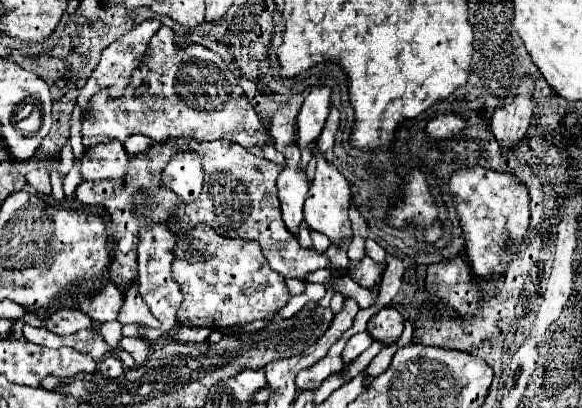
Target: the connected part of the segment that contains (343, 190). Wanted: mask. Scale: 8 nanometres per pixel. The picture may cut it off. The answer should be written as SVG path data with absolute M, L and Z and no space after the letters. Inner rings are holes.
M316 142L310 146L318 166L316 166L316 176L314 176L314 184L310 186L310 194L306 198L304 204L304 216L306 216L306 226L314 232L320 232L324 236L330 238L332 244L340 244L344 238L352 236L352 226L348 220L348 208L350 208L350 186L346 182L346 178L336 170L334 164L328 164L326 160L322 160L322 156L318 156L318 146Z

